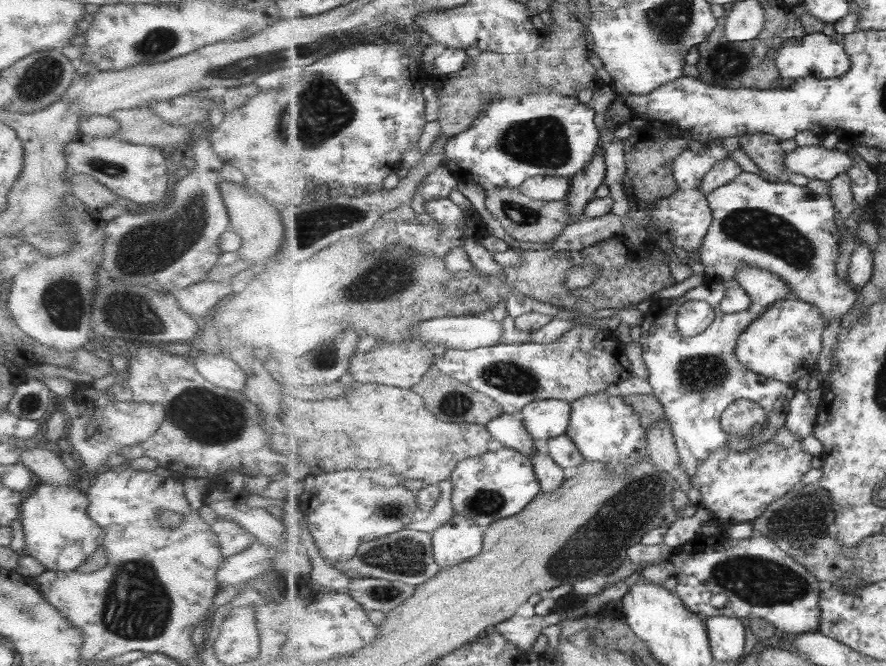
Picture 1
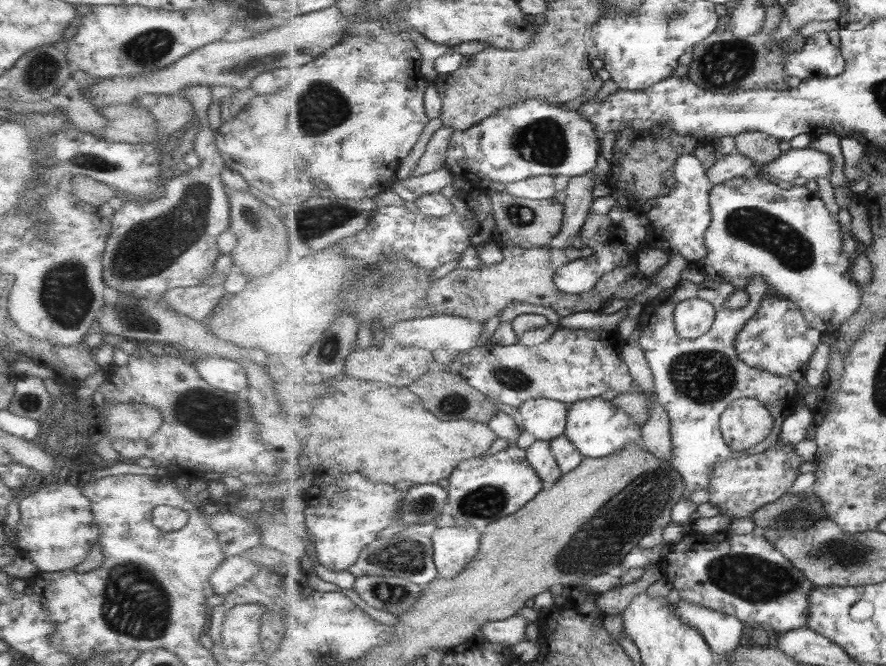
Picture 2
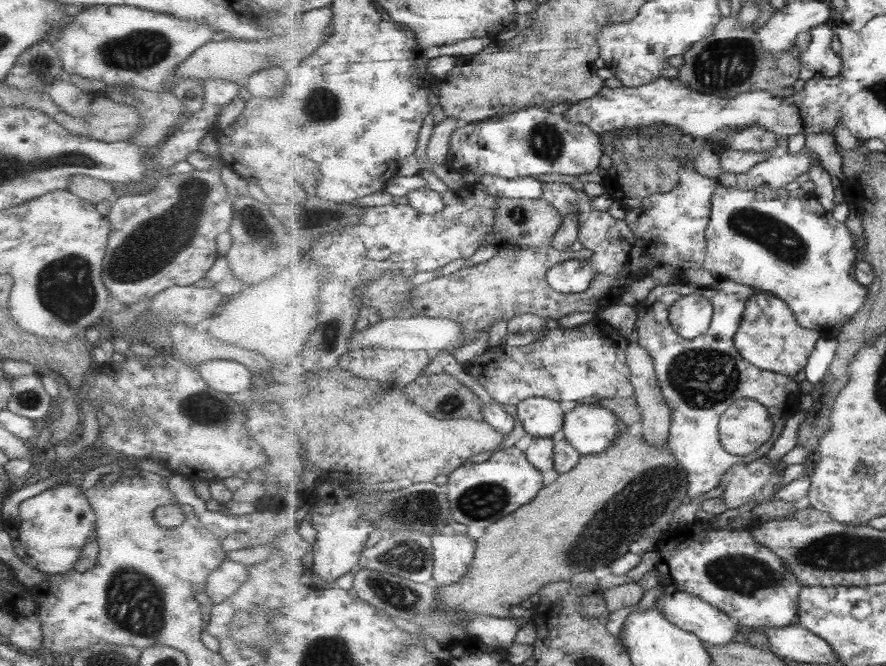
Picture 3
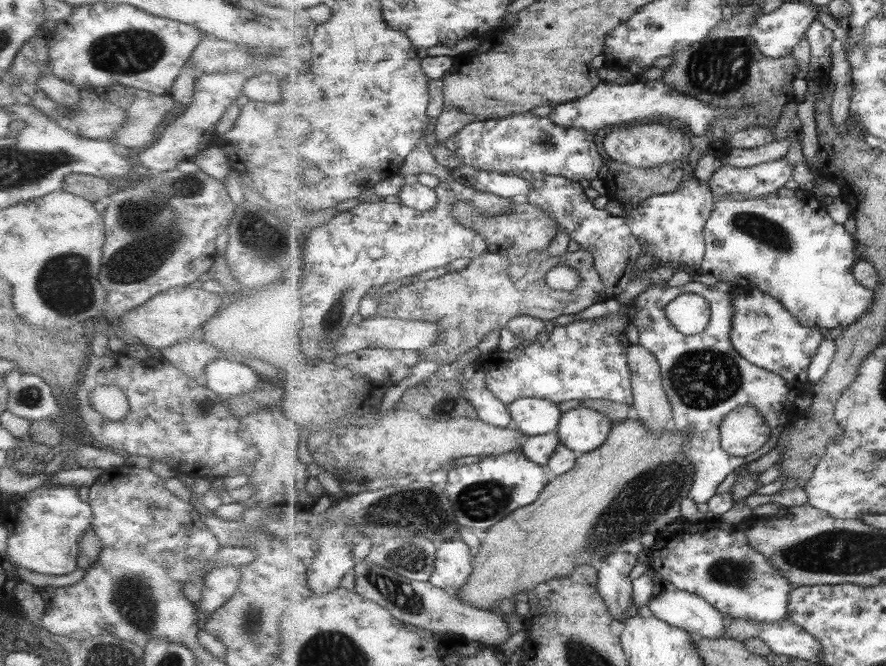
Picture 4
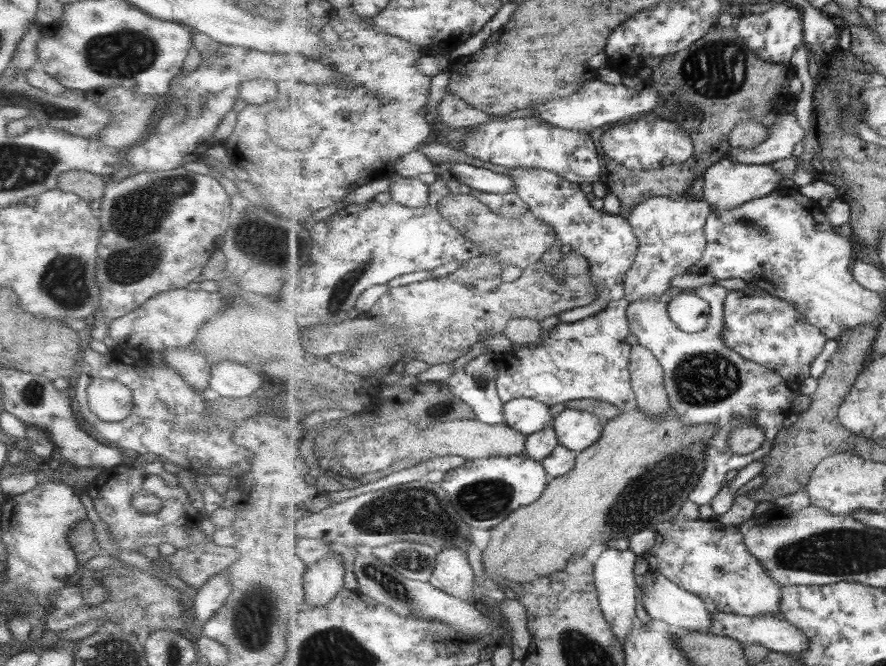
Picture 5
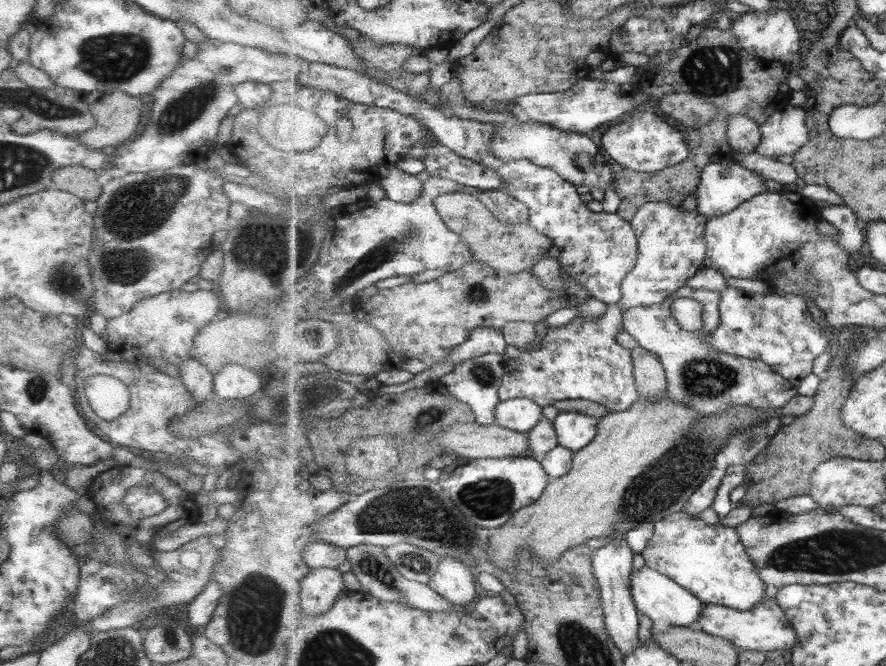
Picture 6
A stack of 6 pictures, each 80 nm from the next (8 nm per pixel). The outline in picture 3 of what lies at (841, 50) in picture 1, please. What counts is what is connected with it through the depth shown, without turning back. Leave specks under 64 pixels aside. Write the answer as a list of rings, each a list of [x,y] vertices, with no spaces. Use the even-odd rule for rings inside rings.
[[[822,24],[810,30],[812,41],[809,48],[801,53],[801,79],[804,81],[819,77],[836,77],[842,72],[843,60],[839,53],[831,50],[833,30],[829,24]]]

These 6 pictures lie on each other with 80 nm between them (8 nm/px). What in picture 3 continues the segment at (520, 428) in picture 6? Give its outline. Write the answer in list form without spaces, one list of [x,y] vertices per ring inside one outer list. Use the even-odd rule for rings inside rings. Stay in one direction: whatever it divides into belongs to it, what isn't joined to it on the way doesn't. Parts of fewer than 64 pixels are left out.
[[[531,397],[516,405],[516,415],[524,430],[536,437],[549,437],[564,428],[566,413],[556,400]]]

